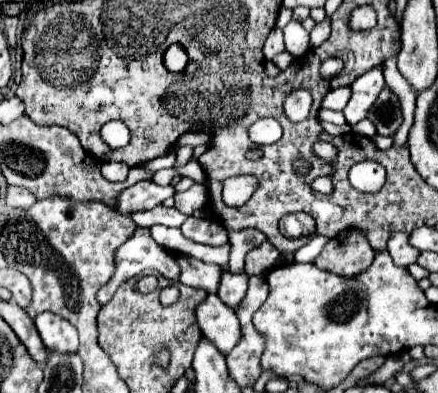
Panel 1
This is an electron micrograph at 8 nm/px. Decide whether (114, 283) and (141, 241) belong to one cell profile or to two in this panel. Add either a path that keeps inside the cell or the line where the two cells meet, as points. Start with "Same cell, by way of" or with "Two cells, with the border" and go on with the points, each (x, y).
Same cell, by way of (144, 265), (139, 253)

